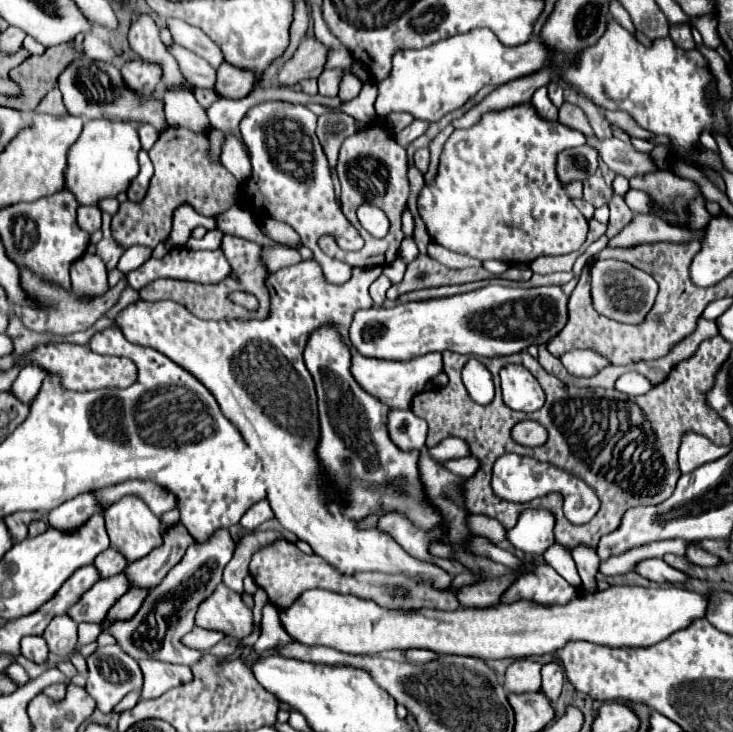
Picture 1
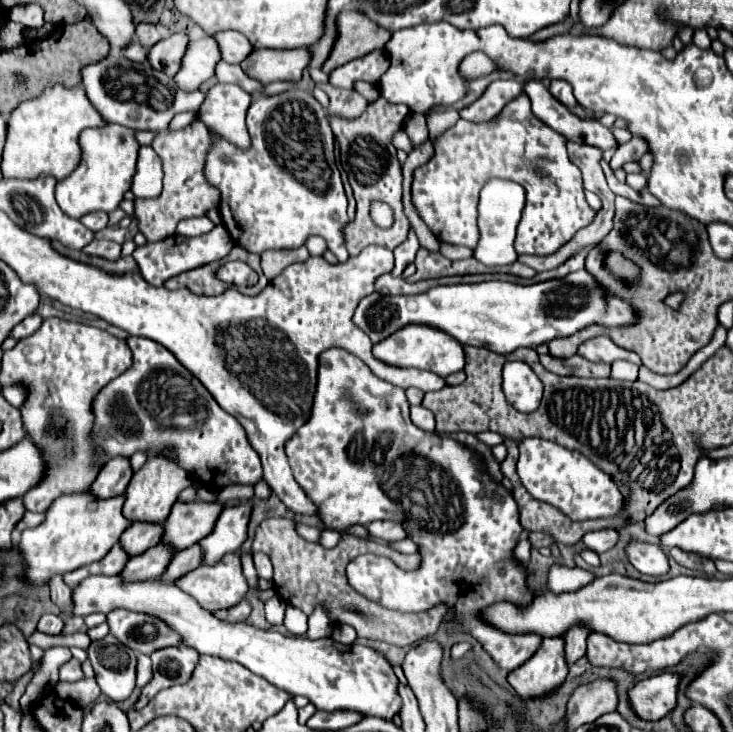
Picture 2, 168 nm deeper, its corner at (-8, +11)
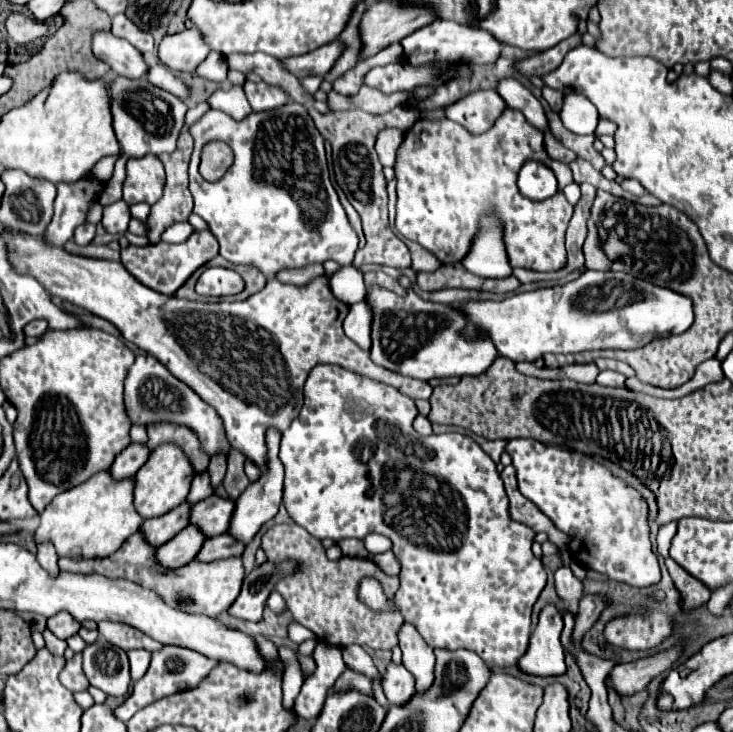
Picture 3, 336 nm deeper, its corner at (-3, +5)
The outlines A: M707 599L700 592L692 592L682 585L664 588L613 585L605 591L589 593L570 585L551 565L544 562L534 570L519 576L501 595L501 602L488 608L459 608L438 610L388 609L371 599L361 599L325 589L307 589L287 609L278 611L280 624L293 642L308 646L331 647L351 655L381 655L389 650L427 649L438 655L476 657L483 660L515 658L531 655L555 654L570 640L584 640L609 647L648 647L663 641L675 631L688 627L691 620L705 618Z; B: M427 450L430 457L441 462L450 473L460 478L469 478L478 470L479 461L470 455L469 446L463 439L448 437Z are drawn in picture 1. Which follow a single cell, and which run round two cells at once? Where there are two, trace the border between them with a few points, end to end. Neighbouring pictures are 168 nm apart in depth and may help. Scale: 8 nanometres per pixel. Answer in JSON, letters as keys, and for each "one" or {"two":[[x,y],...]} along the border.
{"A":{"two":[[582,591],[565,604],[546,604],[534,600],[501,602]]},"B":{"two":[[469,455],[454,458],[440,461]]}}

